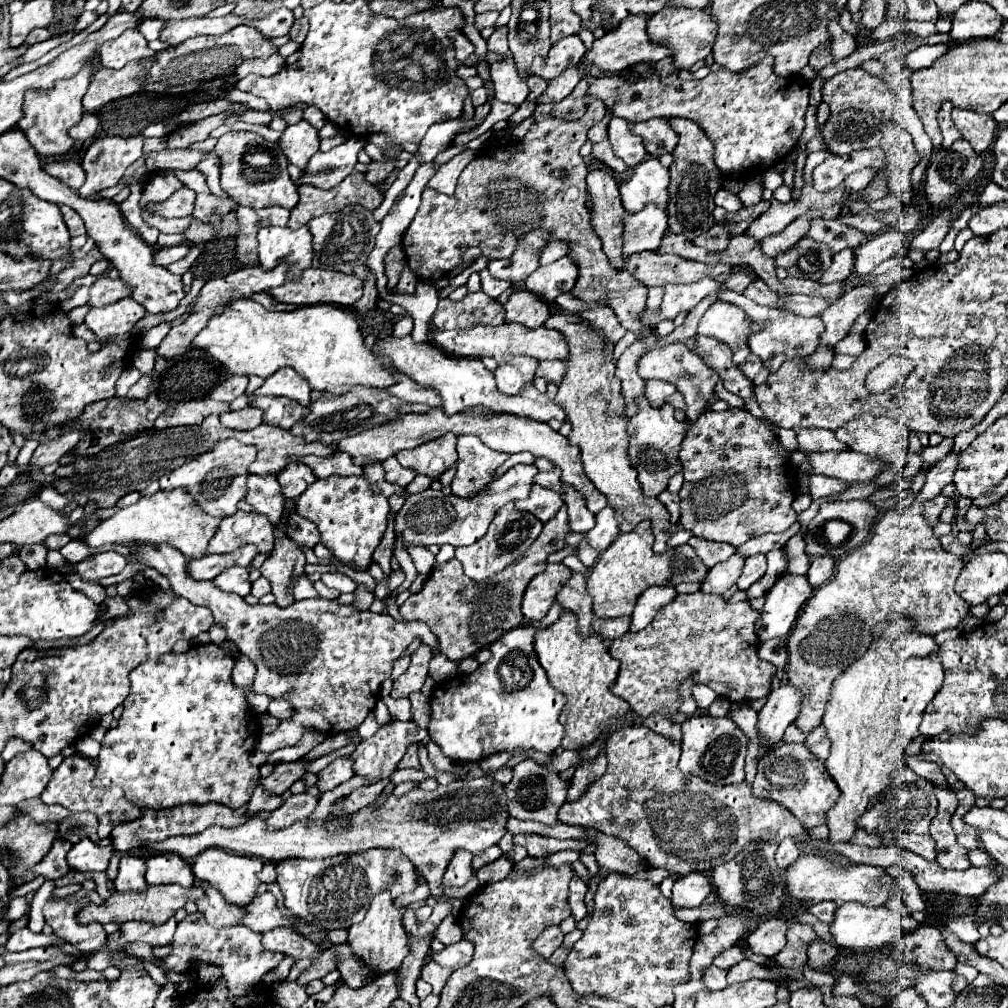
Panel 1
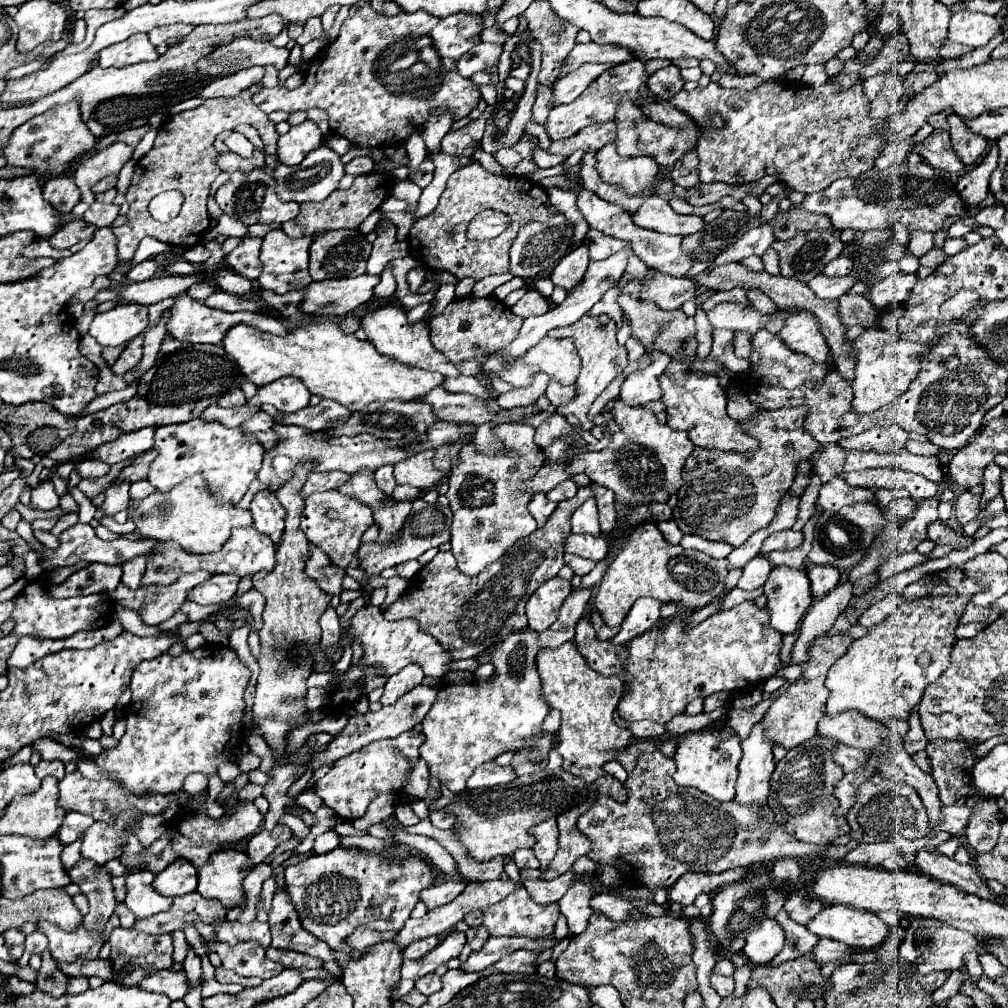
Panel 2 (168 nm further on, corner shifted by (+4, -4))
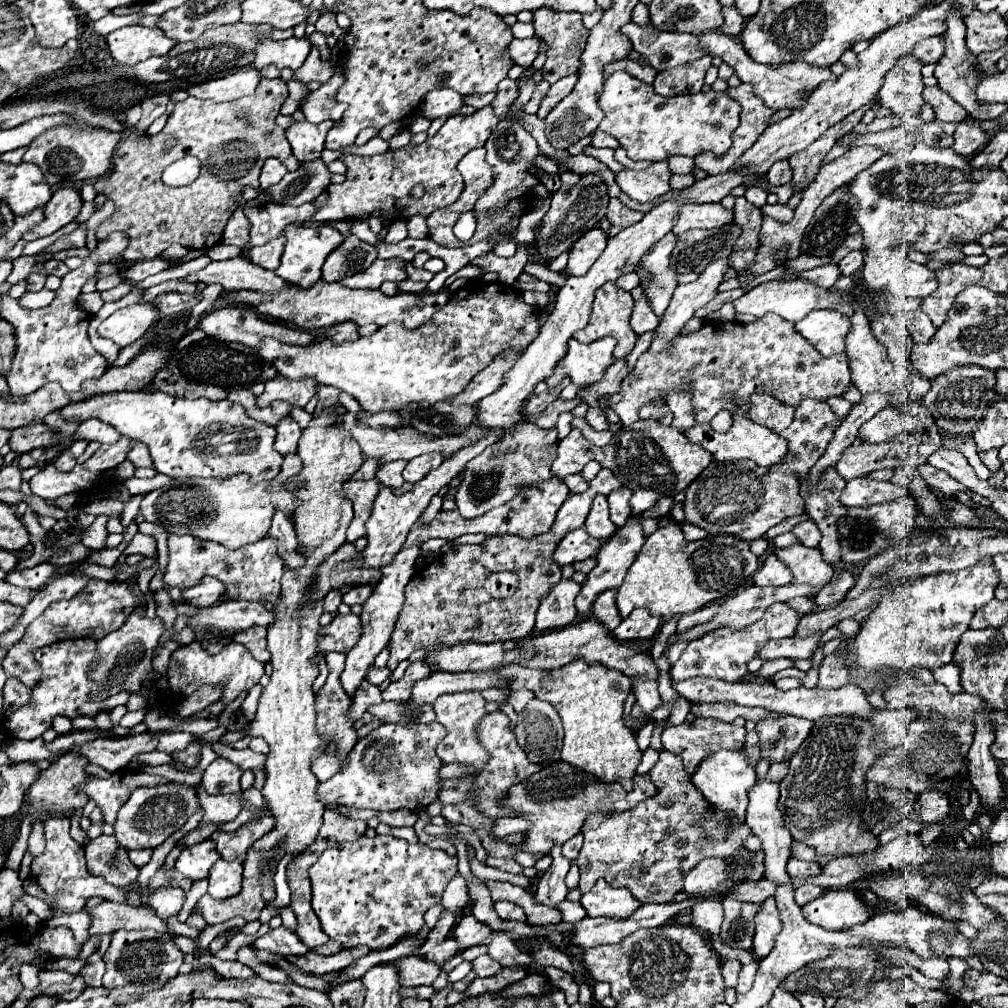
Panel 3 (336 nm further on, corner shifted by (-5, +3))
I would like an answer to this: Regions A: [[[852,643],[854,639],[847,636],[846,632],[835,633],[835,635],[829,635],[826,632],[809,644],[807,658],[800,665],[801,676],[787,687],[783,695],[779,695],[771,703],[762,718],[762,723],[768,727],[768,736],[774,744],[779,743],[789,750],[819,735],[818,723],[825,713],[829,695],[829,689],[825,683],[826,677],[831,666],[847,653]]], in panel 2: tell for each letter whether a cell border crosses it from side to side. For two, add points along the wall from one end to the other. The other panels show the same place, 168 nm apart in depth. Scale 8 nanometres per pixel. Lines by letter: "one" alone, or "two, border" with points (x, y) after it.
A: one

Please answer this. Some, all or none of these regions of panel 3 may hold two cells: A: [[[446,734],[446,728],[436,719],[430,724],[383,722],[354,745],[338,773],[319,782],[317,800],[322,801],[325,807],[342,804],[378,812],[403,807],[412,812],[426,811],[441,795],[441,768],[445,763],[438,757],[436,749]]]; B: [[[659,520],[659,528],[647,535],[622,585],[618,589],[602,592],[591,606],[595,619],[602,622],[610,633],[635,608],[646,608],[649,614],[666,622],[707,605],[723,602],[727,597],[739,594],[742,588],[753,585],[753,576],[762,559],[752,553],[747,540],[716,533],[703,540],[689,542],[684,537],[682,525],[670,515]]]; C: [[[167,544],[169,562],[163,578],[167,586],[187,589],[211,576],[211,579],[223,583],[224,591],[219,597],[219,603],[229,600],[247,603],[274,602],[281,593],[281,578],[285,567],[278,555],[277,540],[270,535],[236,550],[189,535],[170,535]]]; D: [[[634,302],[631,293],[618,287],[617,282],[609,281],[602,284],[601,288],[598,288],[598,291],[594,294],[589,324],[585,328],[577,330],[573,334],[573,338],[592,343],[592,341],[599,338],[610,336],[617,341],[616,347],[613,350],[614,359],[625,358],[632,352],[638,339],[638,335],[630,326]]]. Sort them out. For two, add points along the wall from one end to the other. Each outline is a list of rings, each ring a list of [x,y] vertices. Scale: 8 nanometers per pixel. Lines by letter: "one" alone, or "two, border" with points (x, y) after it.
A: one
B: two, border (617, 589), (615, 597), (616, 607), (623, 618)
C: one
D: one

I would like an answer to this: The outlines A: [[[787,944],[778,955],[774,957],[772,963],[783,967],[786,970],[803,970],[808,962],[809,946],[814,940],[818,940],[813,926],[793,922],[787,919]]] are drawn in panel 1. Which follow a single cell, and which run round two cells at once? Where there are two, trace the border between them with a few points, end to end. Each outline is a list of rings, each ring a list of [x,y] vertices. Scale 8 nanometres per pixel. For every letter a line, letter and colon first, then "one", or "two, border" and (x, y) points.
A: one

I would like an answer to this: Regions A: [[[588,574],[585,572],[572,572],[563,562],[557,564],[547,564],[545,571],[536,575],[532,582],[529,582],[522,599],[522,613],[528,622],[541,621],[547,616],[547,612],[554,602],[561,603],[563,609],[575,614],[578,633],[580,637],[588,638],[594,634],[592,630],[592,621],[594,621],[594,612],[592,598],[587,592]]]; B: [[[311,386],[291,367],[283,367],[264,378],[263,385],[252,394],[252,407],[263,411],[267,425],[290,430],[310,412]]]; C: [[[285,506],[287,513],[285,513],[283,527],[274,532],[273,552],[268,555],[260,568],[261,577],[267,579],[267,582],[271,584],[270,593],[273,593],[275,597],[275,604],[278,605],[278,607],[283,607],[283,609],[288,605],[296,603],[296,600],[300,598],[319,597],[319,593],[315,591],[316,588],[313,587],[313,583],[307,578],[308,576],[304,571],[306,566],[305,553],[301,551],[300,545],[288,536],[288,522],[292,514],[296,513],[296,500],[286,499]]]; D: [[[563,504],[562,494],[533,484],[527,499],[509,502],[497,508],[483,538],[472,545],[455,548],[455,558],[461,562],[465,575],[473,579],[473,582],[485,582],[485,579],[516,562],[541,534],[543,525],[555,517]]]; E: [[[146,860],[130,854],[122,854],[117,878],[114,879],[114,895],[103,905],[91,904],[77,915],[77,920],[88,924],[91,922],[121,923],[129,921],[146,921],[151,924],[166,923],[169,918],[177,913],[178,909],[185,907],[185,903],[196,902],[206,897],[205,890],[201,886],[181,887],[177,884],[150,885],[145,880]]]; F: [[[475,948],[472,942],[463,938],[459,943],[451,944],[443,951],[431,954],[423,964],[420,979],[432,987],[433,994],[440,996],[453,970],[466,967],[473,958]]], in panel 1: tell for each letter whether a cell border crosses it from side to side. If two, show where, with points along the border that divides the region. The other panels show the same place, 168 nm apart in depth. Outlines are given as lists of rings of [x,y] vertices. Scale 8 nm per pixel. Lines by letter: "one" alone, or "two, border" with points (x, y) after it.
A: two, border (571, 573), (558, 589), (556, 601)
B: two, border (253, 394), (285, 396), (307, 406)
C: two, border (304, 574), (291, 587), (295, 600)
D: two, border (514, 502), (518, 509), (534, 514), (544, 523)
E: two, border (148, 886), (144, 891), (115, 891)
F: two, border (429, 958), (438, 964), (454, 969)

